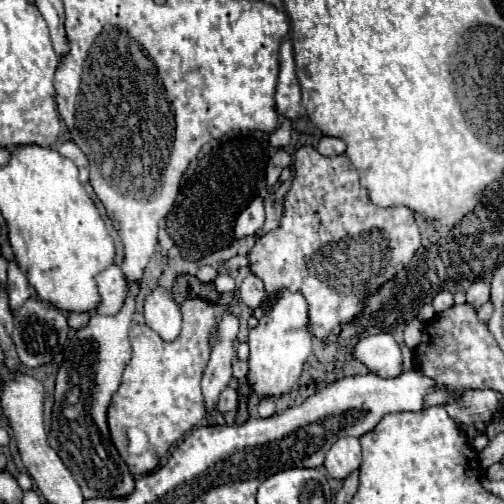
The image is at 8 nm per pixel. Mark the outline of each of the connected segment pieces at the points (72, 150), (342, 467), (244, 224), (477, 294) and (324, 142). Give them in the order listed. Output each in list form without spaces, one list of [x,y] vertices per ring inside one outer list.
[[[64,142],[58,152],[64,156],[64,158],[70,158],[78,170],[80,170],[80,182],[86,184],[88,182],[88,158],[84,156],[84,152],[74,144],[74,142]]]
[[[344,436],[334,442],[330,452],[326,454],[324,466],[332,478],[344,480],[350,472],[358,470],[360,460],[362,460],[362,452],[360,452],[358,438]]]
[[[256,196],[248,204],[248,208],[240,214],[240,218],[236,220],[234,238],[240,240],[248,234],[256,234],[258,230],[262,230],[262,226],[264,226],[264,200],[262,200],[262,196]]]
[[[478,280],[478,282],[474,282],[470,288],[468,288],[468,292],[466,292],[466,302],[468,304],[472,304],[474,308],[480,308],[484,302],[488,302],[490,300],[490,286],[486,284],[486,282],[482,282],[482,280]]]
[[[324,136],[324,138],[318,142],[316,150],[318,150],[322,156],[338,156],[338,154],[344,154],[344,152],[346,152],[346,144],[344,144],[340,138],[328,138],[328,136]]]

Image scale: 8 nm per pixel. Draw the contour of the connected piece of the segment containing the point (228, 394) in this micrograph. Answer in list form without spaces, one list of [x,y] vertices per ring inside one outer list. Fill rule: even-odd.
[[[224,388],[220,398],[218,398],[218,412],[222,412],[222,414],[230,412],[230,410],[236,410],[236,406],[238,406],[238,394],[236,394],[236,390]]]

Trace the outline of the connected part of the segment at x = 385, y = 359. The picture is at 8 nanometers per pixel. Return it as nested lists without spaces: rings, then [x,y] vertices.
[[[380,332],[362,338],[354,348],[354,356],[382,378],[396,378],[402,374],[402,350],[390,334]]]

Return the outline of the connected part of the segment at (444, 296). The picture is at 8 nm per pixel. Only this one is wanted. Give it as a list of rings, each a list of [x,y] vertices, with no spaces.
[[[440,292],[436,298],[434,298],[434,310],[440,314],[440,312],[444,312],[444,310],[448,310],[452,304],[454,304],[454,300],[452,300],[452,294],[450,292]]]

